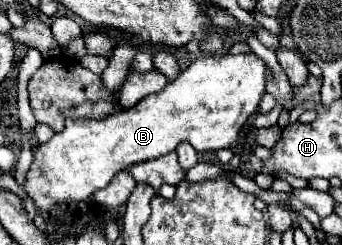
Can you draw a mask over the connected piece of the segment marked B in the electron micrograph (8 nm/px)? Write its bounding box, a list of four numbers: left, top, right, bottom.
[24,52,274,212]

